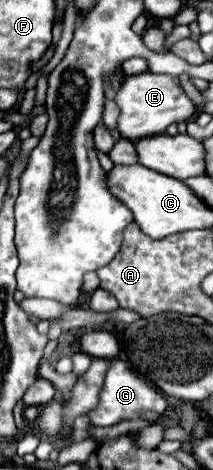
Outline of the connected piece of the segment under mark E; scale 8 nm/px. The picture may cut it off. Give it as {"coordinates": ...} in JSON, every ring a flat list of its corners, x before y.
{"coordinates":[[152,72,126,76,120,90,116,92,116,104,120,108,118,132,122,134,122,138,128,138,132,142,144,136,164,134,172,122,186,122,196,112,192,100,184,94,176,78]]}

